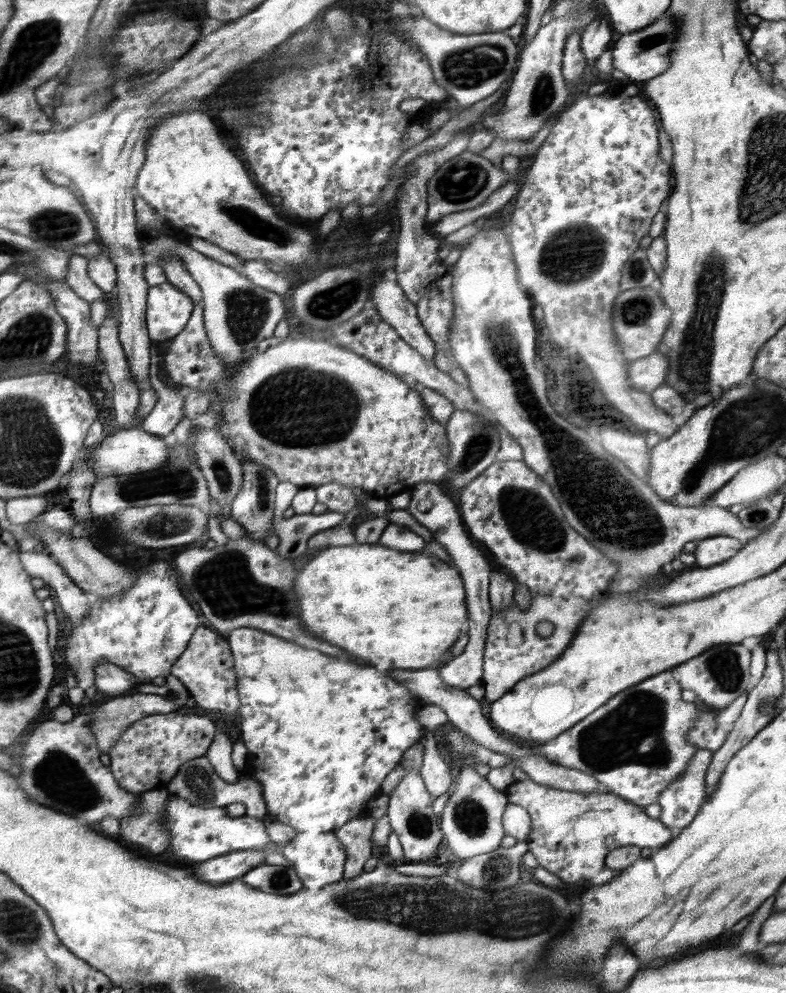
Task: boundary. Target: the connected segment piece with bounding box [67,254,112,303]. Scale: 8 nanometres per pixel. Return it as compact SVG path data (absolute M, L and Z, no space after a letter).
M73 255L67 276L68 284L81 298L91 303L108 301L112 294L104 291L104 288L96 284L95 279L91 277L89 261L90 259L85 256Z

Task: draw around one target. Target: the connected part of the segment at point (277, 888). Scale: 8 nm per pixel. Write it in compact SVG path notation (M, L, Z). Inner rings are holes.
M264 863L245 873L240 880L270 894L294 894L303 889L302 881L294 866L278 866Z

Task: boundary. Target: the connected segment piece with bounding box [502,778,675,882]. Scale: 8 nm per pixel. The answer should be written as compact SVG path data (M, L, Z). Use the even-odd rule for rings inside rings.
M528 778L514 781L502 791L510 803L523 806L530 815L532 826L526 842L530 847L529 851L537 858L538 864L564 880L574 880L574 882L576 880L590 880L590 876L594 872L604 868L604 858L614 848L634 845L641 849L650 848L655 851L664 848L675 838L675 832L670 827L664 826L660 819L648 818L646 813L642 814L638 810L636 803L631 803L616 793L583 793L560 790L542 786Z

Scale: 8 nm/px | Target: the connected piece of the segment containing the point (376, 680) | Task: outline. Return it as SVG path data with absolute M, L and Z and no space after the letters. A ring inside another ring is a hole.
M244 627L232 630L230 635L238 676L242 740L250 756L247 767L261 784L267 811L298 834L334 833L364 812L386 774L422 737L424 730L416 722L415 696L399 679L394 682L376 668L358 668L352 678L338 680L336 658L306 650L267 631Z

